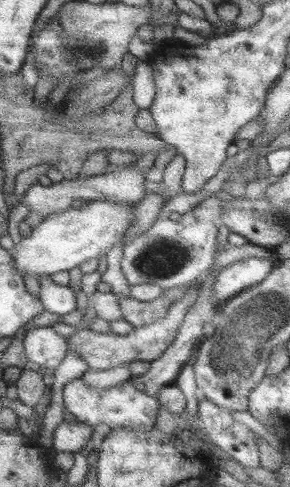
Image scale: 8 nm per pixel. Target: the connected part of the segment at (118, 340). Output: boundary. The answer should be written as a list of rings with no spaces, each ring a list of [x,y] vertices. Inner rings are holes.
[[[193,283],[183,292],[183,298],[178,300],[169,311],[167,317],[142,328],[135,328],[129,336],[117,334],[100,334],[89,328],[79,328],[73,336],[67,338],[69,349],[78,353],[91,369],[107,370],[135,360],[156,361],[179,336],[180,327],[188,314],[190,304],[199,295],[200,286]]]

